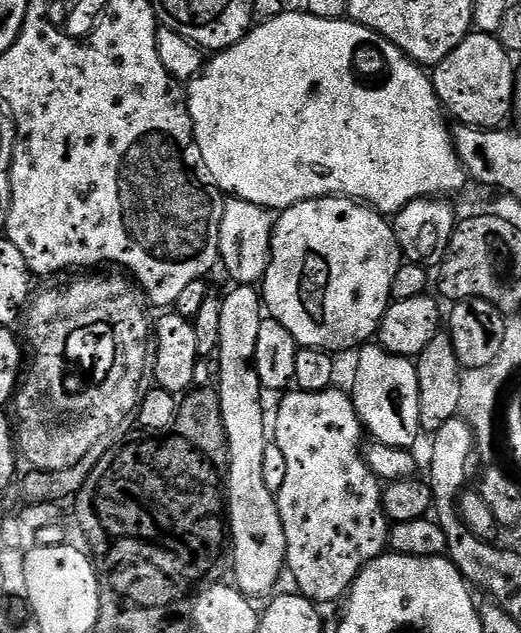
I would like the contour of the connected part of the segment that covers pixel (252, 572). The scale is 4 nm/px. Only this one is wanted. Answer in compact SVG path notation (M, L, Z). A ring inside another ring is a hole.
M238 285L230 294L222 297L220 343L216 350L216 388L229 447L224 491L232 549L234 545L234 581L237 588L249 597L262 595L277 583L285 568L287 551L277 496L268 491L264 482L268 413L266 417L262 410L264 390L254 362L256 339L260 339L263 320L264 298L255 286Z

